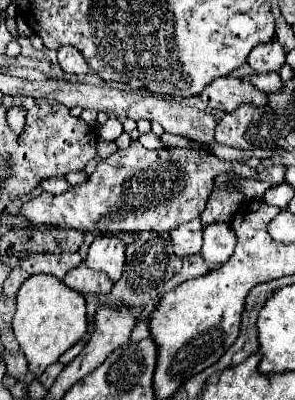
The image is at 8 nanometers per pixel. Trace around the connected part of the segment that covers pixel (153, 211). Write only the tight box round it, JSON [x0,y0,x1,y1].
[17,141,257,235]

